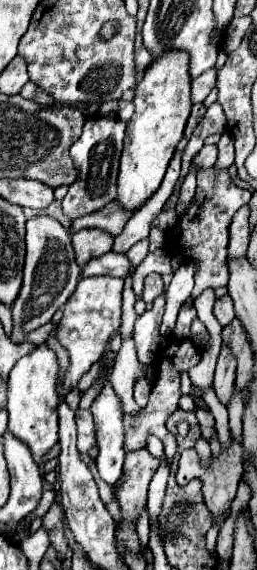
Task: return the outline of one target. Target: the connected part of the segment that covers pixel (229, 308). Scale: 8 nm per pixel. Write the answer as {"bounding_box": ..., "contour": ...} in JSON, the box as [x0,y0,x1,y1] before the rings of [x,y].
{"bounding_box":[214,294,236,326],"contour":[[[226,294],[224,298],[218,298],[214,304],[214,316],[222,326],[228,326],[236,314],[234,314],[234,306],[232,306],[232,298]]]}

